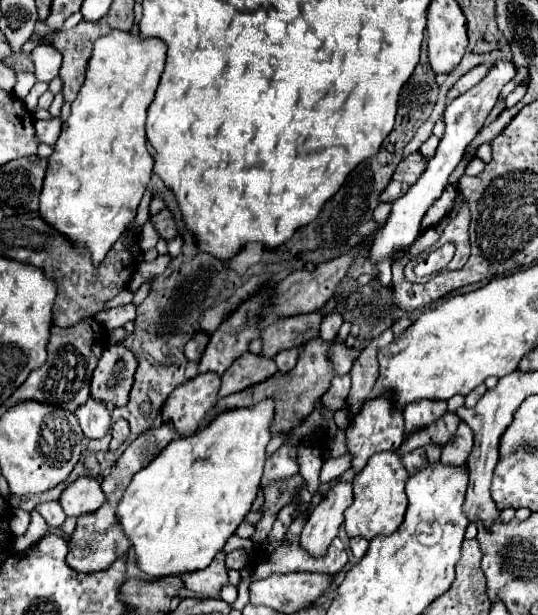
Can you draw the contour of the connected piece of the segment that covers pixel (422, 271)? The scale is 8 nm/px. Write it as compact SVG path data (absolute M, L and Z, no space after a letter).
M446 243L442 248L424 254L422 260L420 260L420 262L416 264L416 268L414 268L416 276L420 276L420 278L422 278L422 276L432 276L432 274L444 270L444 268L448 266L448 262L454 257L454 254L455 247L451 243Z

